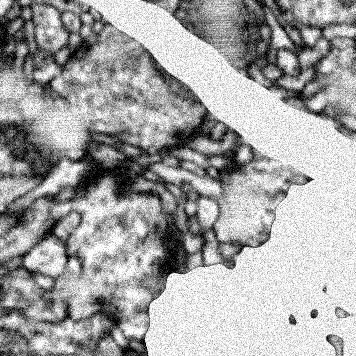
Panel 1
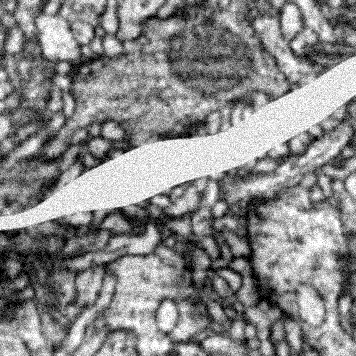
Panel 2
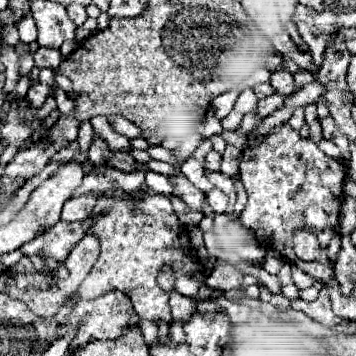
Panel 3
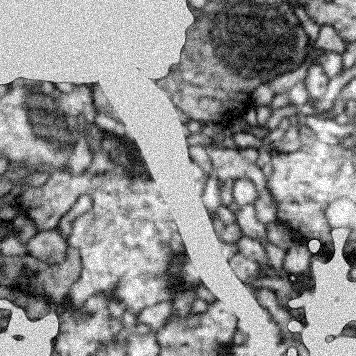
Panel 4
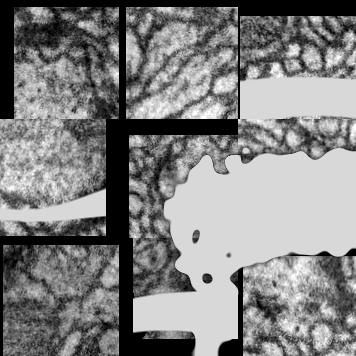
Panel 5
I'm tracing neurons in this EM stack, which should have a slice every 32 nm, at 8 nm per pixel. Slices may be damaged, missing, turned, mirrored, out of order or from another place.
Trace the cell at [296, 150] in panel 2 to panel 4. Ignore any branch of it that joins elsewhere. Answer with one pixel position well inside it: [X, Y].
[316, 81]

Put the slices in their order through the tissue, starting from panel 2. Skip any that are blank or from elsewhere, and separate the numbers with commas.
2, 3, 5, 1, 4

